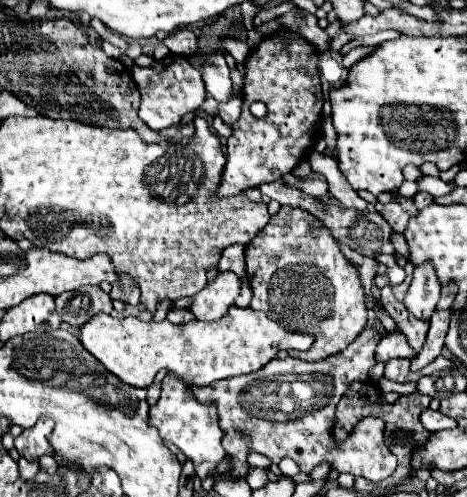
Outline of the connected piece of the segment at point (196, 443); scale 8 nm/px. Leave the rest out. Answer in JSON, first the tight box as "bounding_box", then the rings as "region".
{"bounding_box":[149,375,225,479],"region":[[[167,375],[161,383],[159,401],[149,409],[149,423],[159,429],[163,439],[169,439],[173,445],[177,445],[185,453],[185,457],[193,461],[197,477],[205,479],[225,457],[225,451],[221,447],[221,429],[217,423],[217,411],[213,411],[213,407],[201,407],[201,403],[197,403],[195,399],[189,399],[185,387],[187,385],[181,379]]]}

